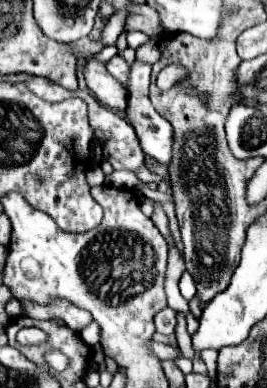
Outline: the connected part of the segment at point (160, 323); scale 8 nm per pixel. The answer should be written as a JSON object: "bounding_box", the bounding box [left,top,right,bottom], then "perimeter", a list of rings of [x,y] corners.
{"bounding_box":[155,308,177,334],"perimeter":[[[163,308],[161,312],[157,312],[155,316],[155,330],[159,334],[173,334],[177,326],[177,312],[171,308]]]}

